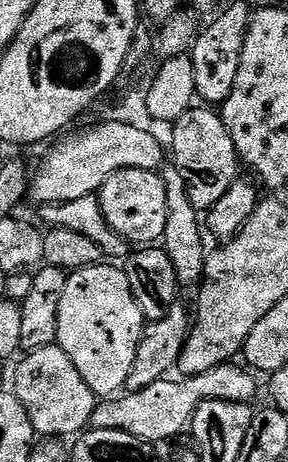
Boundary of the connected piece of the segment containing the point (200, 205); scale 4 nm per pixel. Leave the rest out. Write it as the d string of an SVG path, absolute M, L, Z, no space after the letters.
M195 106L190 108L172 125L174 133L168 140L168 148L174 151L172 163L180 175L184 177L184 186L188 190L188 198L192 206L199 210L209 210L228 194L228 190L239 179L240 161L238 151L232 142L232 134L228 134L228 126L224 126L221 115L213 107Z

